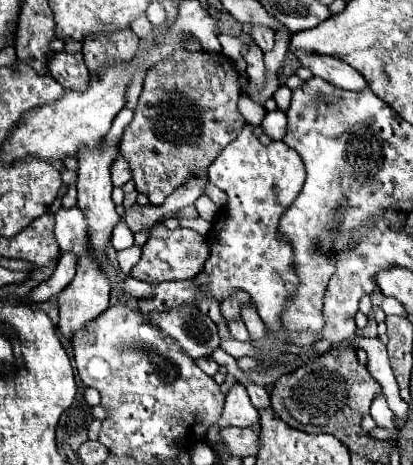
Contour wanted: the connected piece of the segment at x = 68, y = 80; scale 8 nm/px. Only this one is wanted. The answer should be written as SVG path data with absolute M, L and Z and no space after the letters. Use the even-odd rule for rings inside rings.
M55 54L49 62L49 74L67 90L85 90L89 84L89 70L83 62L83 54Z

